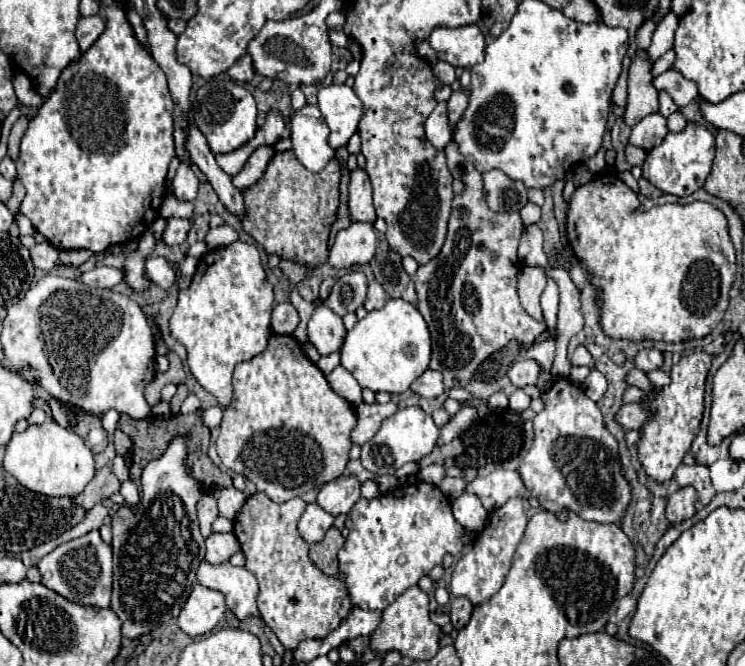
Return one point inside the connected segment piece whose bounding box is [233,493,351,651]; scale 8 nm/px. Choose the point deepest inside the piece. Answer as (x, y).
(297, 601)

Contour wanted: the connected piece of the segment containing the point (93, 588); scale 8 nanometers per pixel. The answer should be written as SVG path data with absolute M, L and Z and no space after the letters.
M89 531L83 537L55 547L37 563L37 567L43 577L41 583L69 601L93 607L109 607L113 585L113 549L101 539L99 531Z

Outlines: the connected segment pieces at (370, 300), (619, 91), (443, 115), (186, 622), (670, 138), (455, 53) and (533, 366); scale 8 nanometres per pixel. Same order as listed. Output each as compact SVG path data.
M371 281L369 283L369 291L367 291L367 301L365 301L365 309L373 311L373 309L381 309L385 305L385 301L389 299L389 295L385 293L385 289L377 283Z
M623 65L619 81L617 81L615 89L613 89L613 103L619 105L619 107L627 105L627 71L629 71L629 65Z
M437 103L437 107L431 111L431 115L427 117L427 123L425 123L425 131L427 131L429 143L439 151L443 151L445 145L451 141L453 131L449 127L445 103Z
M193 585L181 613L177 617L177 625L183 633L191 637L201 637L211 633L211 629L223 619L225 599L219 591L207 589L203 585Z
M693 123L687 125L681 133L667 133L661 145L647 151L647 159L643 163L643 177L663 193L685 197L703 187L707 175L711 173L713 157L715 157L715 137L711 129Z
M477 25L467 27L435 27L429 35L437 59L451 63L453 67L471 67L483 61L485 37Z
M517 359L511 369L507 371L509 379L513 381L513 385L523 387L523 385L535 385L537 377L541 373L541 367L535 359Z

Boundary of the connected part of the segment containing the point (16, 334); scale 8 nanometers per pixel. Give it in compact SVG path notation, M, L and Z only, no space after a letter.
M47 275L31 285L29 293L19 303L9 307L3 321L1 345L5 351L5 365L11 371L17 371L27 381L37 383L61 403L79 407L99 419L109 409L133 419L145 419L151 413L151 407L145 405L143 389L155 375L153 329L141 307L127 295L113 289L93 289L81 285L77 279Z

